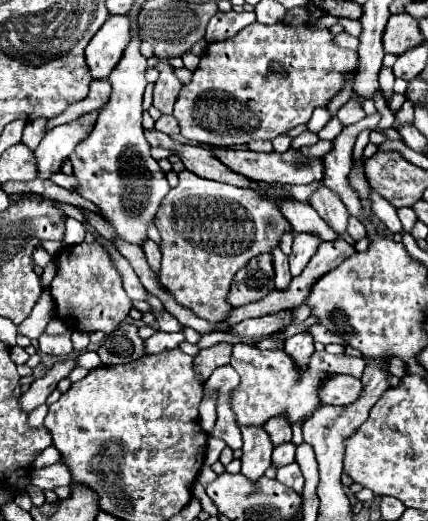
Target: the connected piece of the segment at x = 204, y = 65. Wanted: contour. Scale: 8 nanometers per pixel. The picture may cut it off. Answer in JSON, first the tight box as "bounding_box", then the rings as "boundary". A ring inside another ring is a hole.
{"bounding_box":[173,22,357,148],"boundary":[[[253,22],[229,40],[207,44],[199,68],[193,72],[193,80],[179,92],[173,116],[179,120],[181,136],[197,144],[227,148],[243,146],[251,140],[273,140],[275,136],[305,124],[315,108],[325,108],[331,98],[341,92],[345,86],[345,76],[355,72],[355,68],[357,52],[333,44],[333,34],[327,28],[317,28],[313,24],[289,26],[285,22],[265,26]],[[243,110],[253,110],[253,114],[257,114],[255,126],[247,126]]]}

